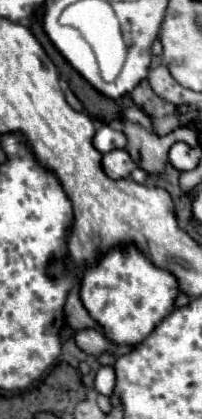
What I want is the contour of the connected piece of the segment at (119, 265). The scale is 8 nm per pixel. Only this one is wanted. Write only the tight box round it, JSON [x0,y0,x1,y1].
[81,245,179,345]

